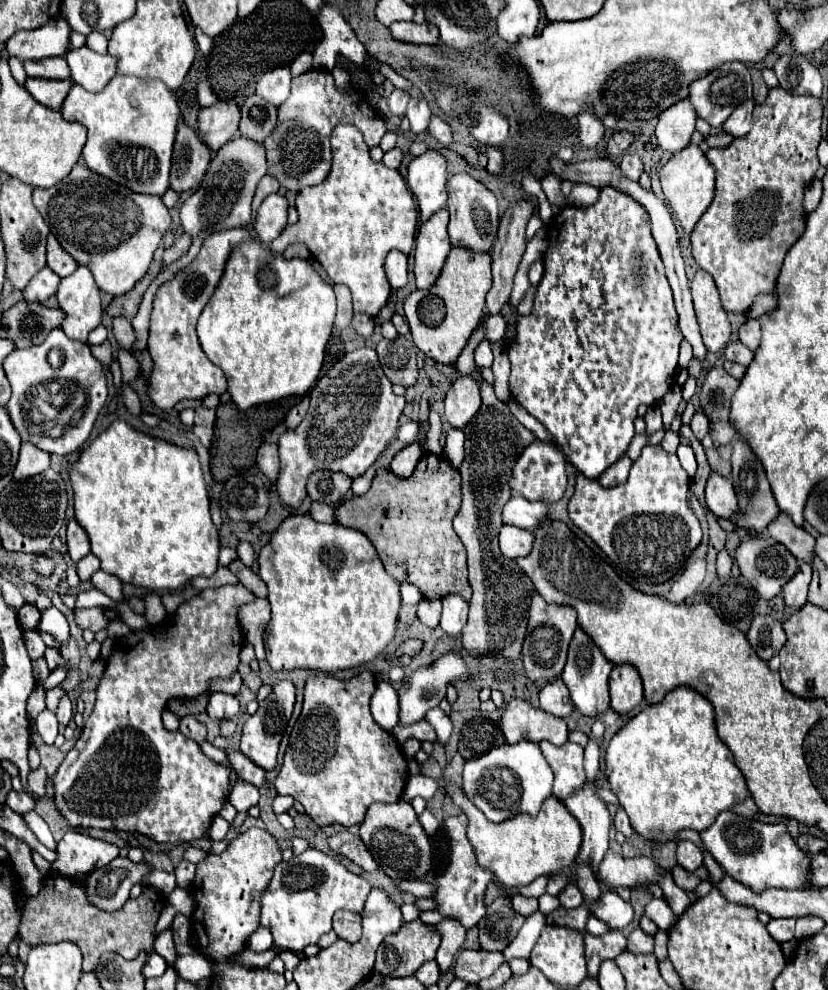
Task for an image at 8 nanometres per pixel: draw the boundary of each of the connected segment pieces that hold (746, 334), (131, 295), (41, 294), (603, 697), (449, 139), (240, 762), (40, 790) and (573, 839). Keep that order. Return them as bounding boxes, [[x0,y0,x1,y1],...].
[[739,319,761,351],[105,263,161,319],[23,267,61,303],[561,629,613,717],[429,115,453,147],[227,751,265,787],[27,767,47,795],[443,783,581,891]]

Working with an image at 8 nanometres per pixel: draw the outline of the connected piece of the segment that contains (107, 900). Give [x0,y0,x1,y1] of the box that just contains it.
[85,857,153,911]

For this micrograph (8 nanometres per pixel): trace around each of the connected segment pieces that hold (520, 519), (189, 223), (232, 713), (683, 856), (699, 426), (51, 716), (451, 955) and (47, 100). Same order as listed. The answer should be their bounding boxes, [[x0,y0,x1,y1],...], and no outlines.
[[503,495,547,527],[181,137,267,239],[207,691,239,721],[677,841,703,871],[691,411,709,441],[35,709,59,739],[433,919,467,973],[25,79,73,111]]

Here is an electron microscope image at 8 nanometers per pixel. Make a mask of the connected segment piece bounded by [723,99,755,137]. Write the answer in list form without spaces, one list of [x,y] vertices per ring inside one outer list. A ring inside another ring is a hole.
[[[747,99],[747,103],[741,103],[731,113],[727,123],[723,123],[723,131],[731,133],[733,137],[747,135],[747,131],[751,129],[751,113],[753,113],[753,109],[755,109],[755,101],[753,99]]]

